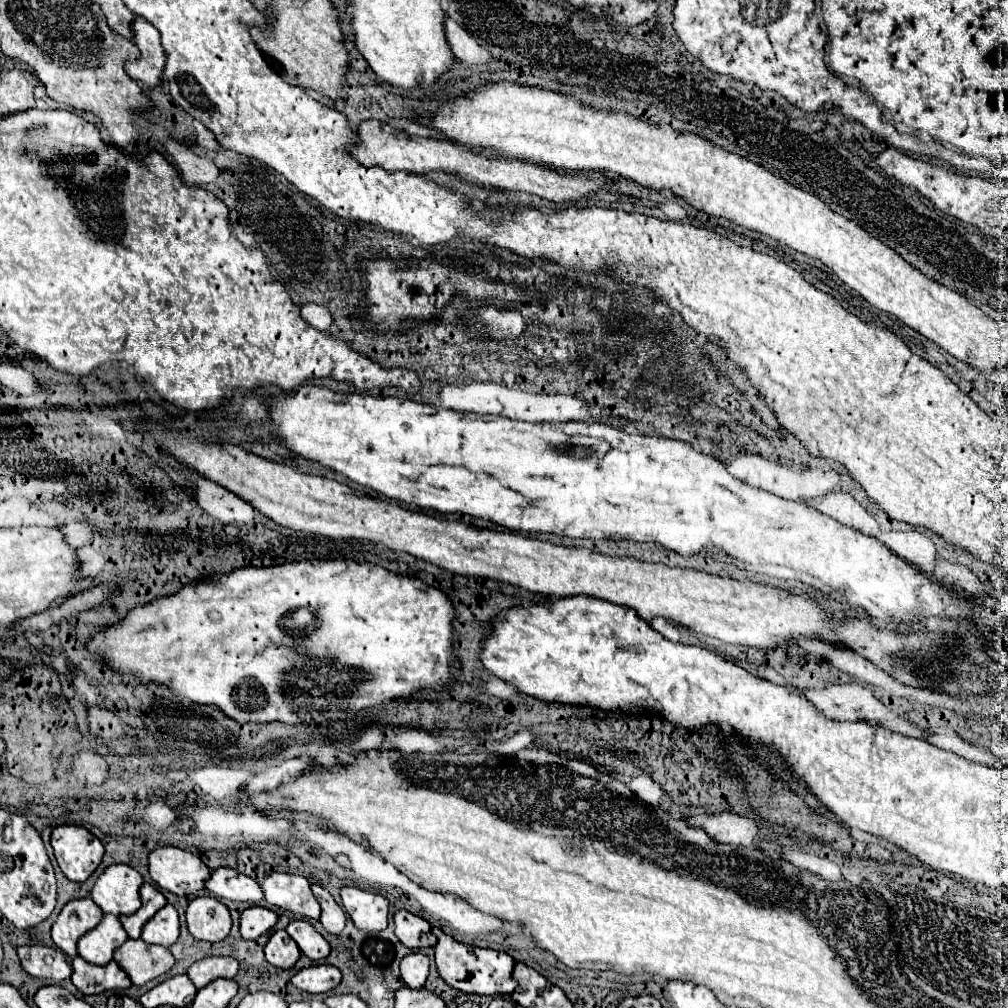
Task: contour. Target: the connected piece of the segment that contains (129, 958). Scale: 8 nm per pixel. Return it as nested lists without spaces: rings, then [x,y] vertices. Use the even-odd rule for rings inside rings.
[[[126,940],[116,952],[114,960],[130,976],[132,984],[142,986],[174,966],[174,956],[168,948],[144,944],[142,940]]]

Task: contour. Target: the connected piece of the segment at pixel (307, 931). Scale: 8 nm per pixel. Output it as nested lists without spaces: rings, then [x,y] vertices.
[[[292,920],[286,932],[296,940],[300,952],[310,960],[322,960],[330,954],[330,944],[316,932],[316,928],[308,920]]]

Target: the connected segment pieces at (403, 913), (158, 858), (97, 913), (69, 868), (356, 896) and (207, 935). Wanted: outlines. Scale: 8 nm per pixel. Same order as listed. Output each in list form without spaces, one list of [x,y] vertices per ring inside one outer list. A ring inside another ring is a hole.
[[[398,910],[394,914],[394,922],[396,922],[398,940],[410,950],[436,946],[436,936],[432,934],[432,926],[424,918],[414,916],[408,910]]]
[[[162,846],[150,852],[148,868],[152,880],[158,882],[160,888],[178,896],[204,890],[204,882],[210,878],[210,868],[200,856],[174,846]]]
[[[80,898],[80,900],[70,900],[58,920],[52,926],[52,940],[54,944],[68,956],[78,956],[76,952],[76,942],[82,934],[90,932],[96,928],[102,920],[104,912],[94,904],[92,898]]]
[[[82,826],[54,828],[52,846],[60,870],[72,882],[86,882],[104,856],[102,842]]]
[[[354,886],[342,888],[340,896],[358,930],[378,932],[388,926],[388,900],[384,896]]]
[[[212,896],[194,898],[186,908],[188,930],[196,940],[220,942],[230,934],[230,910]]]

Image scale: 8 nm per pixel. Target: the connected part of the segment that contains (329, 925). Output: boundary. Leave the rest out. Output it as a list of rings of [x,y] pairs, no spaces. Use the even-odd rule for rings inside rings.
[[[312,884],[312,892],[316,896],[316,900],[322,906],[322,914],[320,914],[320,922],[322,926],[330,932],[330,934],[340,934],[344,930],[346,924],[346,914],[344,910],[338,906],[338,902],[332,898],[332,894],[328,890],[324,890],[318,884]]]

